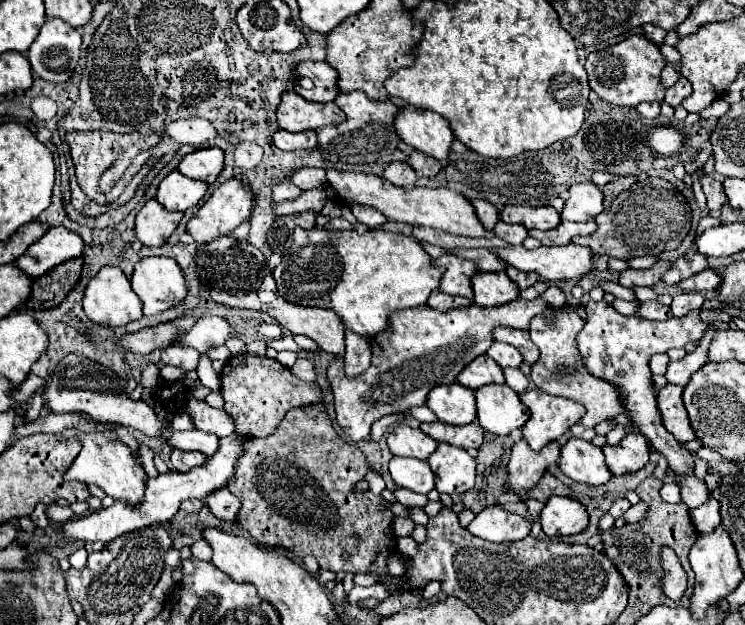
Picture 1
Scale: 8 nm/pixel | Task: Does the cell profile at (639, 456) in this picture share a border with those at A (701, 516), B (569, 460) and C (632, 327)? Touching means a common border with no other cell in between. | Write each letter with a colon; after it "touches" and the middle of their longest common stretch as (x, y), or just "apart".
A: apart
B: touches (605, 463)
C: touches (645, 439)

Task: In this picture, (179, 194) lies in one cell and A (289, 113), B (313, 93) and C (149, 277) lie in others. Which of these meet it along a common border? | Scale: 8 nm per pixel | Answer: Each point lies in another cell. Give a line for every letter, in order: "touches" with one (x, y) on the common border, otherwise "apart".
A: apart
B: apart
C: apart

